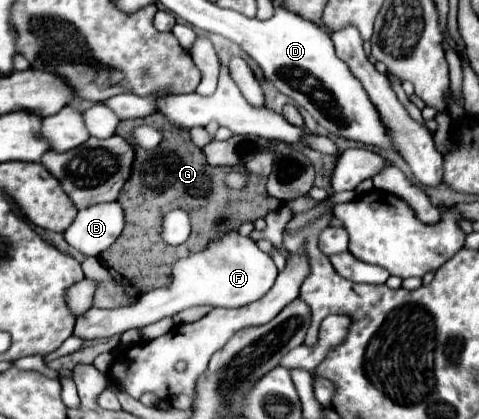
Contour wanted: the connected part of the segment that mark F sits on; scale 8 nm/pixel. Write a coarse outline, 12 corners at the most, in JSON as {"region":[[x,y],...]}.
{"region":[[227,230],[177,260],[167,286],[91,308],[83,340],[121,336],[193,306],[247,306],[277,266]]}

